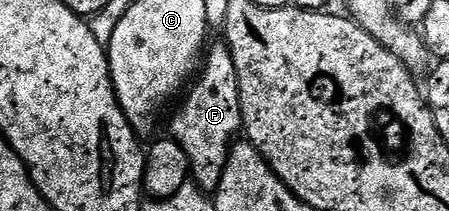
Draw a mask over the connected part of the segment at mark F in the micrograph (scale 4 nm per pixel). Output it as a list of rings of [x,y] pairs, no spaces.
[[[219,45],[212,51],[207,51],[209,54],[204,62],[204,71],[201,72],[196,87],[183,95],[184,103],[177,108],[170,130],[170,137],[186,154],[191,181],[205,192],[215,191],[222,168],[228,159],[228,151],[237,137],[235,134],[239,135],[242,130],[240,89],[232,54],[227,45]]]

